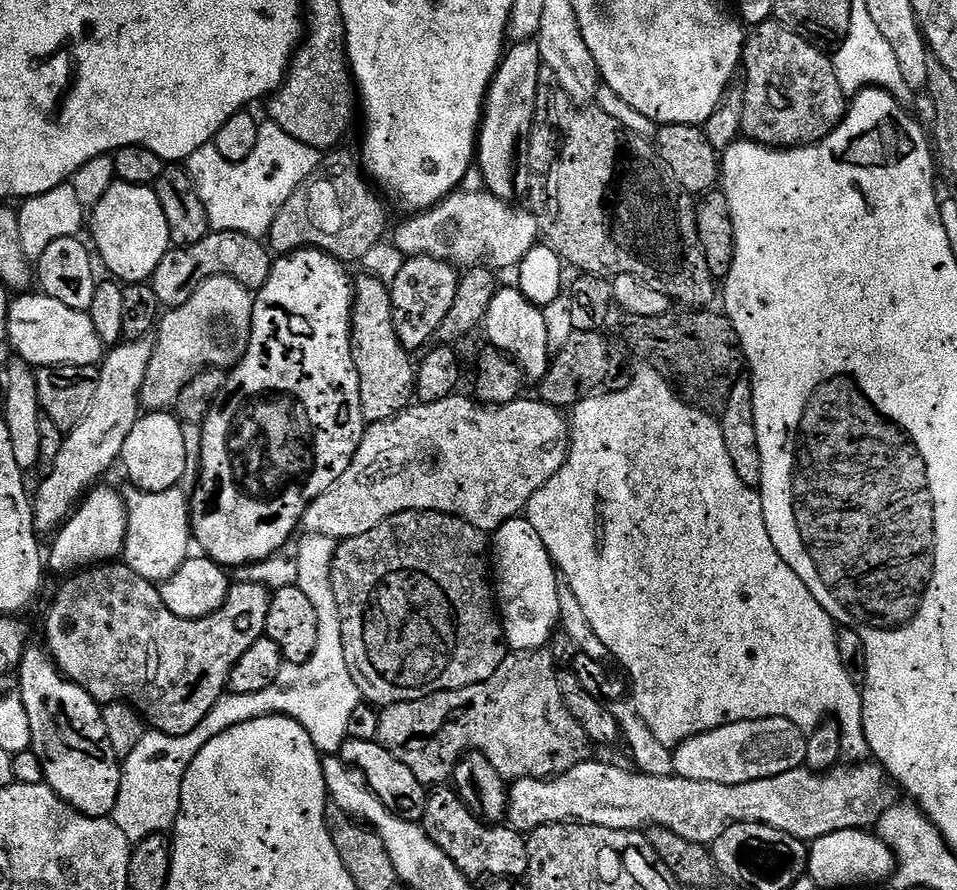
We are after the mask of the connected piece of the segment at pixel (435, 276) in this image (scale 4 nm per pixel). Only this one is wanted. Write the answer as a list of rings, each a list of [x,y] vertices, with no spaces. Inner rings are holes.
[[[413,256],[405,259],[402,270],[390,284],[394,330],[404,348],[423,349],[429,343],[427,340],[431,341],[435,337],[442,318],[446,318],[446,314],[450,314],[450,306],[454,306],[454,294],[459,285],[460,276],[457,269],[444,260],[430,256]]]

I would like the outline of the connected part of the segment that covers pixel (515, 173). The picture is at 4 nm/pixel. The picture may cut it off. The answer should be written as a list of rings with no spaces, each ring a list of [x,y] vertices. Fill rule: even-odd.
[[[535,39],[513,43],[505,51],[500,69],[488,87],[484,119],[478,133],[478,165],[484,175],[485,189],[509,202],[528,191],[528,139],[536,113],[541,67],[540,46]]]

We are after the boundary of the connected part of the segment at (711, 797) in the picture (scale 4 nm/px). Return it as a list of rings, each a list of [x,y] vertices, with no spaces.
[[[589,758],[558,776],[543,780],[521,776],[511,781],[506,820],[516,831],[525,834],[547,824],[565,822],[627,832],[659,826],[705,846],[711,846],[718,834],[731,824],[758,822],[774,826],[799,840],[813,842],[847,828],[869,829],[893,799],[888,789],[889,777],[879,764],[848,762],[843,766],[829,768],[826,772],[814,772],[805,766],[774,778],[719,784],[694,782],[675,774],[646,776],[637,770],[627,772],[624,768],[599,764],[595,758]]]

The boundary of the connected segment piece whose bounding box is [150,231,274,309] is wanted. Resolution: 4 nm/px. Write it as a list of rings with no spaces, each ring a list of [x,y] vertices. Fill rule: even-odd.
[[[209,231],[208,236],[202,238],[202,242],[194,242],[194,246],[169,248],[162,262],[158,262],[158,270],[154,270],[150,283],[154,294],[158,294],[158,302],[165,309],[177,308],[190,298],[202,281],[211,276],[229,276],[242,282],[242,286],[259,290],[268,281],[273,259],[273,253],[255,236]]]

